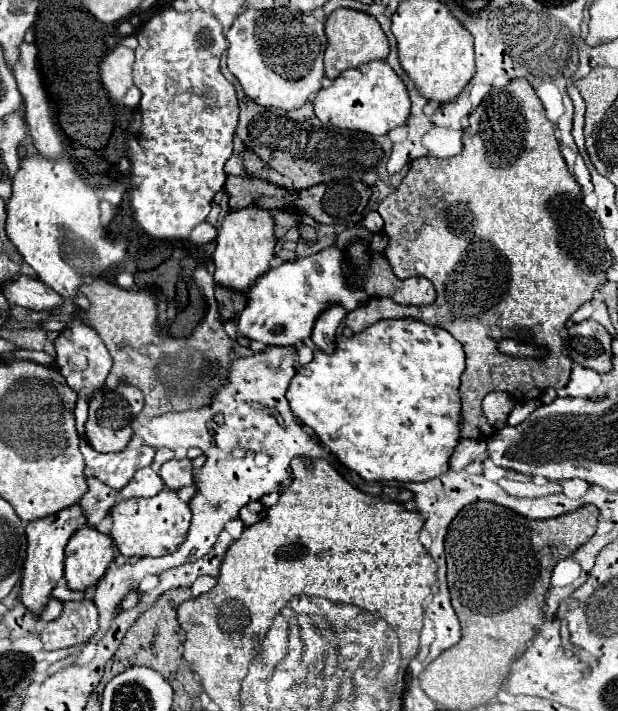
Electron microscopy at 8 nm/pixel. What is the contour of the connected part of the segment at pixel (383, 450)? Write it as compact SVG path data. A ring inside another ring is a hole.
M402 318L402 320L380 320L368 330L364 330L360 336L354 334L352 338L340 336L336 338L336 348L332 354L324 354L322 350L314 352L314 360L306 366L302 366L296 374L296 380L290 382L288 388L288 402L292 406L292 412L308 426L314 430L316 438L338 458L342 466L348 470L360 474L364 480L378 480L378 482L388 482L388 480L398 480L398 482L424 482L430 478L436 478L444 474L450 466L448 460L458 446L460 440L460 394L458 394L458 382L460 374L464 372L464 350L460 342L452 340L452 336L446 330L428 326L424 322L412 320L412 318Z

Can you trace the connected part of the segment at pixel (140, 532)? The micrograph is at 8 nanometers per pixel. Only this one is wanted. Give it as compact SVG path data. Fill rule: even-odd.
M164 488L160 494L152 498L128 498L118 502L112 510L112 530L110 538L114 546L124 556L164 556L178 550L178 546L186 540L186 532L190 526L190 506L180 500L176 490Z

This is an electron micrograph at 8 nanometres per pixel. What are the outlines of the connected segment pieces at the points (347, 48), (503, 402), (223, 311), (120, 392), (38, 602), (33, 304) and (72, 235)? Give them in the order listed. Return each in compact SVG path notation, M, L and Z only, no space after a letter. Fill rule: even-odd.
M338 8L328 16L324 32L328 38L326 52L324 52L324 72L326 72L326 78L330 80L338 78L348 68L356 68L372 60L386 60L390 52L386 34L380 30L380 24L364 12L356 12L350 8Z
M495 391L491 392L484 398L484 402L482 402L482 412L484 412L484 416L488 418L488 422L496 428L496 430L500 430L500 428L504 428L506 426L506 420L508 420L508 414L510 414L510 410L514 408L514 400L508 396L508 393Z
M216 286L216 300L218 300L218 310L220 310L220 320L228 322L234 320L246 306L246 294Z
M120 384L118 390L114 390L114 392L96 392L94 398L90 400L88 422L86 422L86 438L88 438L90 446L96 452L120 452L120 450L124 450L128 440L132 438L130 422L144 406L142 400L144 400L144 396L140 394L140 390L134 386L128 386L128 384Z
M70 506L68 510L48 516L44 520L32 520L26 526L26 538L28 538L28 556L24 562L24 574L22 574L22 586L20 586L20 602L36 616L40 616L50 600L50 594L56 586L56 582L64 576L64 548L72 534L86 526L84 512L80 506Z
M18 276L16 280L4 284L2 294L10 304L30 310L56 310L62 304L62 298L52 288L30 276Z
M40 156L22 158L12 184L12 198L6 204L6 232L36 274L68 274L64 280L68 290L58 292L64 298L74 298L80 284L90 284L126 256L126 240L106 236L98 202L96 192L78 178L68 158L62 156L56 162ZM70 276L76 276L74 282Z

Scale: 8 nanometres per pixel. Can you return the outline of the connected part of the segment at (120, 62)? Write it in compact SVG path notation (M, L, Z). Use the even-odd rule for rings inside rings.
M116 46L100 64L100 78L112 100L122 100L126 90L132 86L132 64L134 50Z

